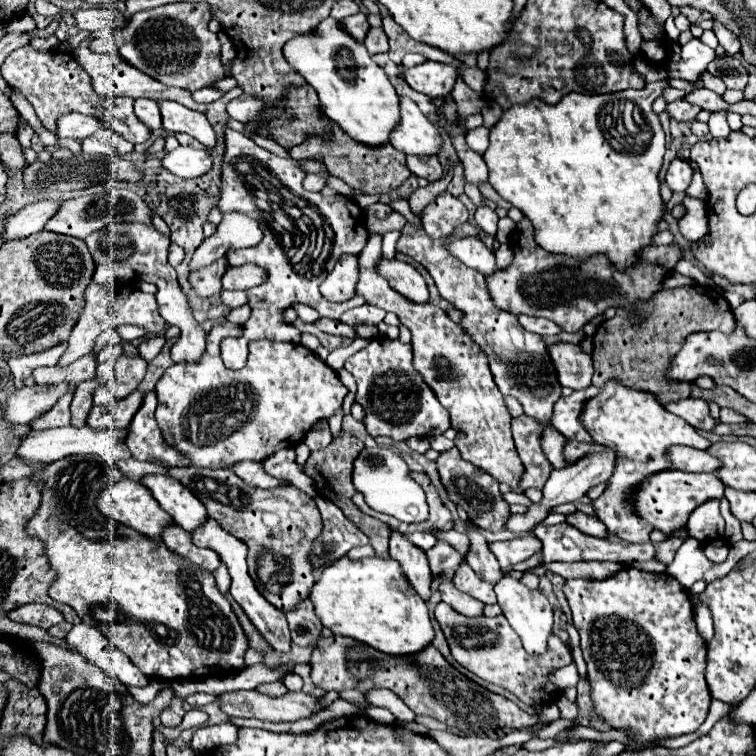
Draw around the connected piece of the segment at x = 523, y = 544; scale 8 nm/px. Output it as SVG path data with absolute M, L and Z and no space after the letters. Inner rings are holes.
M526 534L526 536L506 540L506 542L492 542L490 544L490 550L494 552L494 556L502 568L528 560L540 548L542 548L542 542L534 534Z

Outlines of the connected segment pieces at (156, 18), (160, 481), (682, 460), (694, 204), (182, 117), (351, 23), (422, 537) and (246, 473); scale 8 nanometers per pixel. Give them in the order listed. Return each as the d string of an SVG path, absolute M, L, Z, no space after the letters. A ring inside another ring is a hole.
M176 2L132 14L124 30L114 30L120 58L166 86L180 86L188 92L212 86L224 78L224 68L220 62L220 40L208 30L210 10L204 2Z
M150 474L142 478L142 484L152 492L160 508L166 510L174 518L174 522L178 522L184 530L198 530L208 520L204 504L172 476Z
M672 446L668 450L668 458L672 460L674 468L682 472L718 472L722 466L722 462L708 452L688 446Z
M686 196L682 204L686 206L686 216L678 222L680 232L688 240L698 242L700 238L704 238L708 234L708 206L706 206L706 202L690 198L690 196Z
M160 100L158 102L160 112L162 112L162 122L164 130L168 132L184 132L194 136L200 144L204 144L208 150L216 146L216 134L210 122L202 112L194 112L190 108L184 108L178 102L170 100Z
M358 12L354 16L348 16L348 18L342 18L340 20L340 28L348 34L352 34L352 38L356 38L356 42L362 42L366 32L368 32L368 22L366 22L366 14L364 12Z
M414 532L414 534L406 534L406 538L414 544L414 546L418 546L420 550L424 550L424 552L428 552L434 544L436 544L436 538L432 536L432 534L426 534L426 532Z
M236 462L236 466L232 466L232 472L236 472L244 482L260 488L276 488L284 484L272 478L270 474L266 474L262 462Z

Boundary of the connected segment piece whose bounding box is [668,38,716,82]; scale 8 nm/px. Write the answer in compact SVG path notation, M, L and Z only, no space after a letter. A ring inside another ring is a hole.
M692 38L688 44L682 46L680 60L676 64L674 62L668 64L668 76L696 82L700 78L700 74L706 70L708 62L712 62L714 58L716 58L716 54L712 48L702 44L698 38Z

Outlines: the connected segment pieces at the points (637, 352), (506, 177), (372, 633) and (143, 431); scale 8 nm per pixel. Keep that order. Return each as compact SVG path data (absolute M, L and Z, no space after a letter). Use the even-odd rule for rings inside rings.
M680 286L672 290L658 292L648 302L638 302L636 312L642 316L642 324L632 326L628 314L624 310L616 312L612 320L606 320L598 326L594 340L594 378L592 384L596 388L604 386L604 382L616 378L624 382L624 386L632 386L636 390L648 390L656 394L661 404L677 402L690 398L691 386L694 382L669 383L665 381L664 372L668 370L672 358L684 344L684 338L692 332L702 330L720 330L730 334L736 326L734 314L724 300L724 296L710 286Z
M656 80L648 82L642 90L624 90L600 96L572 92L556 106L532 100L528 104L516 104L506 110L500 122L490 130L490 146L484 154L490 170L488 182L506 202L522 210L522 214L532 222L534 238L544 250L552 254L564 254L574 260L588 260L596 254L604 254L620 272L640 260L642 250L650 246L652 238L658 234L658 222L666 214L666 204L660 196L658 182L658 172L664 158L664 130L652 110L652 102L666 86L668 80ZM626 102L634 104L636 132L650 132L650 144L636 142L636 152L632 154L614 150L598 122L602 106L618 106L622 116Z
M340 558L332 566L322 570L320 580L310 590L310 598L314 602L316 614L320 616L322 624L332 630L332 634L352 636L384 654L390 656L408 656L424 650L434 640L434 628L430 624L426 602L412 590L408 584L400 564L392 558L362 558L362 560L348 560Z
M148 392L130 424L130 436L128 440L125 440L132 457L140 461L160 458L162 462L168 462L170 466L190 466L192 462L188 462L184 454L180 454L178 450L172 450L172 446L164 442L154 418L156 406L158 406L156 394Z

